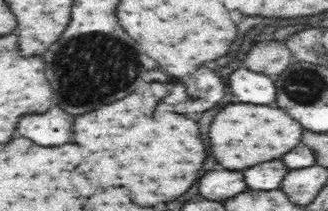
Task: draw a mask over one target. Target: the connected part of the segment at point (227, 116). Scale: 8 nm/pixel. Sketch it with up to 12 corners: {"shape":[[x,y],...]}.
{"shape":[[231,104],[209,128],[227,170],[277,160],[303,126],[281,108]]}

